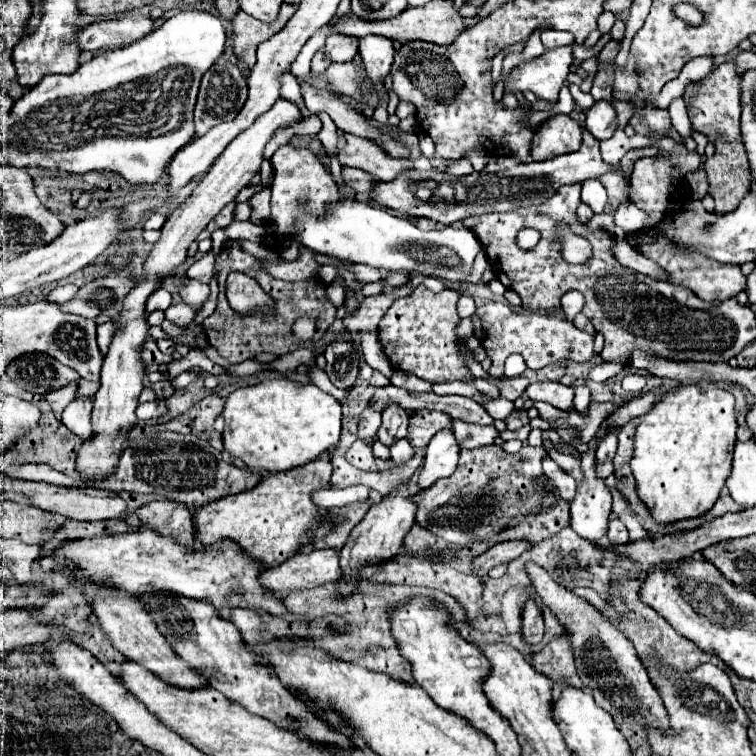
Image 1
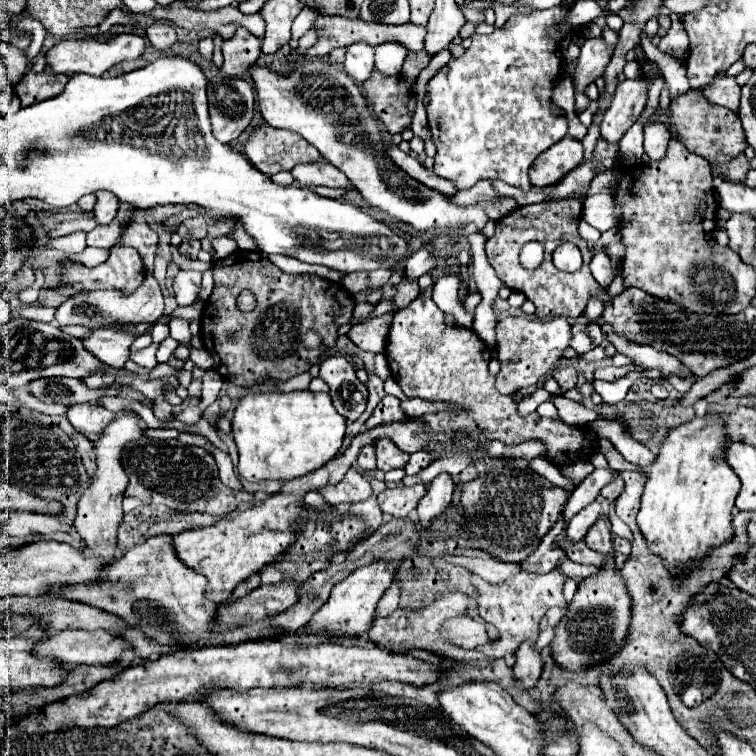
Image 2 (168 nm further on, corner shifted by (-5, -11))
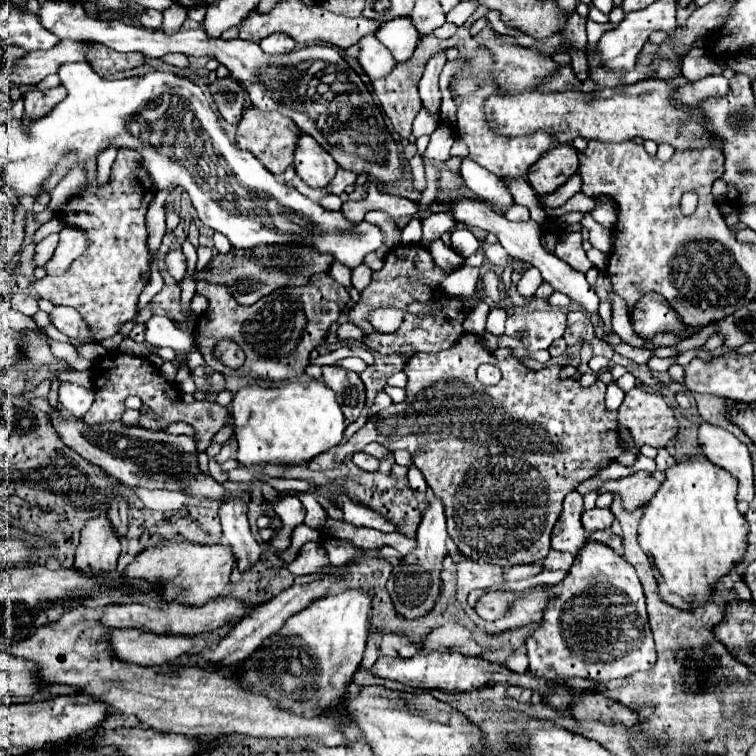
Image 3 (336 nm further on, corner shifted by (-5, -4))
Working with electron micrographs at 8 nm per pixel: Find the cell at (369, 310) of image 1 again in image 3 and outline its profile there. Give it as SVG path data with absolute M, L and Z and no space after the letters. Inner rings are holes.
M343 323L337 329L337 339L339 341L343 341L343 339L363 339L363 331L359 327L355 327L353 323Z

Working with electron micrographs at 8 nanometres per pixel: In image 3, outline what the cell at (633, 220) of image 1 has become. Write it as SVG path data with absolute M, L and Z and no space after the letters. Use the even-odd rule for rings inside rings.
M592 247L586 254L588 259L593 263L593 266L598 268L599 271L605 271L607 269L609 257L606 253Z

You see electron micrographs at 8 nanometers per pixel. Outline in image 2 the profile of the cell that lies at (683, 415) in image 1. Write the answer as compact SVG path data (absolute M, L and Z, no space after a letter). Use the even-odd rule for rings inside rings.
M705 414L703 418L695 416L693 420L671 428L663 444L659 446L659 454L647 474L637 524L651 552L659 554L667 562L665 566L669 568L671 574L685 574L685 566L691 560L703 558L715 546L731 540L733 536L731 510L739 494L741 480L725 460L727 444L731 444L731 438L725 434L725 428L727 428L725 418L721 414Z

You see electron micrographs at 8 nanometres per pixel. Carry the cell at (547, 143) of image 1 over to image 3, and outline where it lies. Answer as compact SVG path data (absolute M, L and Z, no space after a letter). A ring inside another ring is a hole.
M557 145L547 155L539 157L527 173L529 185L537 195L549 195L561 187L579 169L579 151L571 145Z

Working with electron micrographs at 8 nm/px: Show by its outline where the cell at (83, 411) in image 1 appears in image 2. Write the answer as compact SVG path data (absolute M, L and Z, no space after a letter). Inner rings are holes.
M91 402L73 404L67 410L67 420L73 424L75 430L85 434L101 432L111 418L113 418L113 412L107 412L99 404L91 404Z

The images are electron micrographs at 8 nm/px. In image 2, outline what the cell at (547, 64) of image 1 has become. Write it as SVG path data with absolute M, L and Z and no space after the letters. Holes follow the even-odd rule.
M601 38L585 40L581 46L581 54L575 62L575 76L573 76L575 92L585 92L587 84L591 84L597 76L603 74L609 60L611 60L611 48Z

